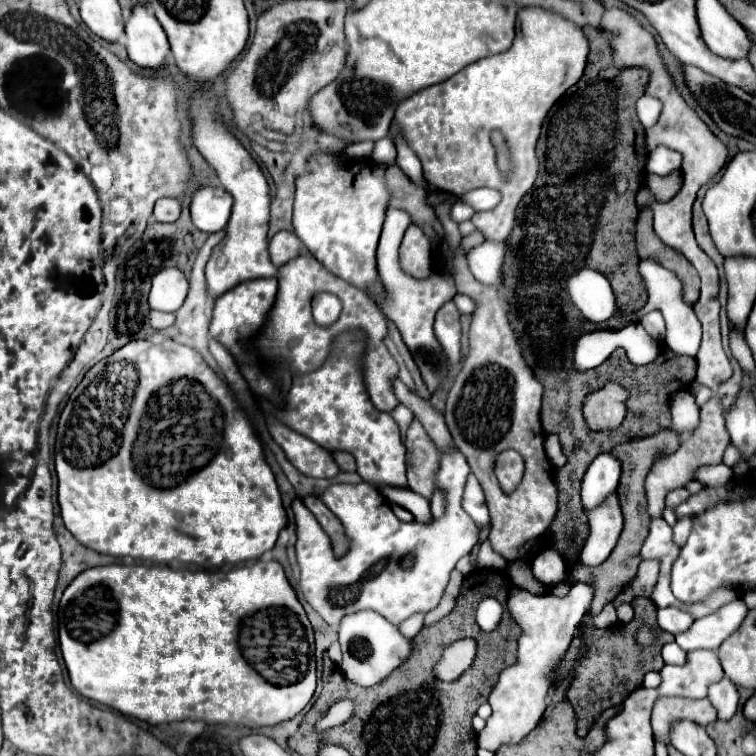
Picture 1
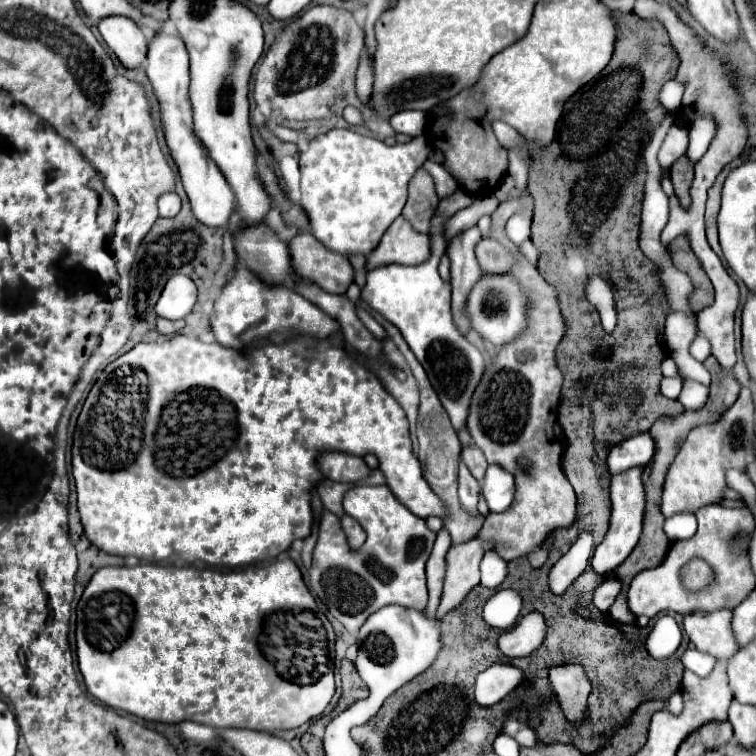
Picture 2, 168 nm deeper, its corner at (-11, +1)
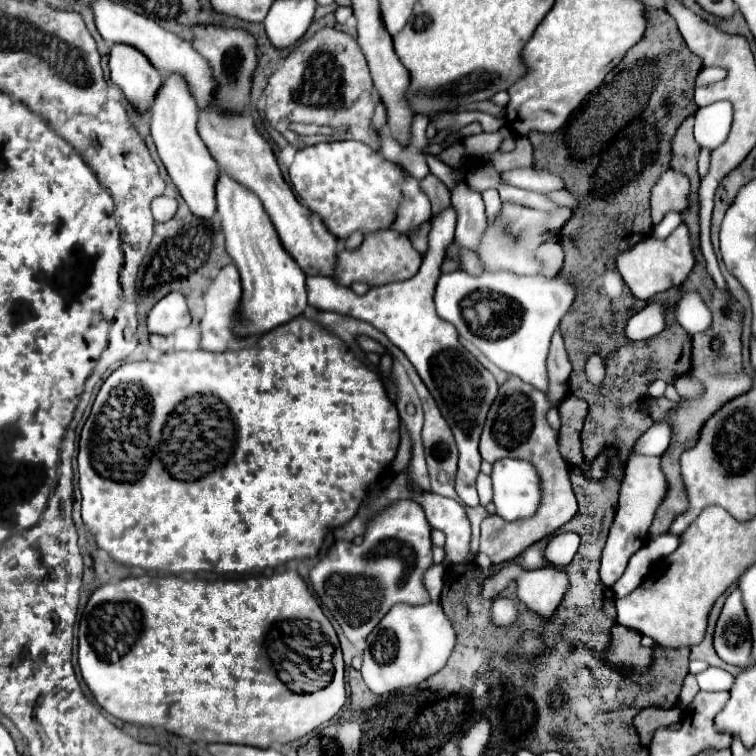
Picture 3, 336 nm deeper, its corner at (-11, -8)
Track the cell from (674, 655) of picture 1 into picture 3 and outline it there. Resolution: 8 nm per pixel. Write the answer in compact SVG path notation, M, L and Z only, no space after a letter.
M707 668L705 672L697 674L697 682L701 690L731 690L735 676L723 668Z

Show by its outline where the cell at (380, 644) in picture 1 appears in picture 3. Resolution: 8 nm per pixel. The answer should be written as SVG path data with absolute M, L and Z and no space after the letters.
M437 602L421 606L397 604L383 616L375 630L367 638L367 650L363 654L363 680L375 692L391 692L419 684L439 672L455 648L455 630Z

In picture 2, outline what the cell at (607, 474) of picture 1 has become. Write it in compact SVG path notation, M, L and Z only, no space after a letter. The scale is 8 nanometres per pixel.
M641 433L631 439L625 439L623 443L611 447L607 455L609 475L615 477L619 471L627 471L631 467L645 467L653 457L653 451L655 451L653 439L649 433Z

